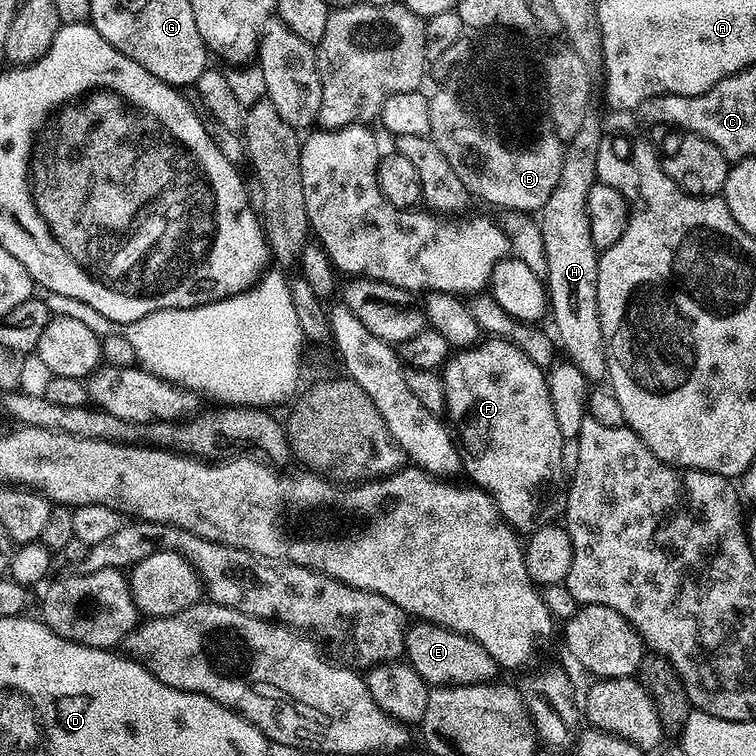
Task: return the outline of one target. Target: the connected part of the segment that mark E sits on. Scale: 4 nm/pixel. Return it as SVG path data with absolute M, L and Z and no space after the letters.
M416 622L404 633L404 656L429 686L486 684L497 679L498 665L478 642L449 628L438 628L427 622Z

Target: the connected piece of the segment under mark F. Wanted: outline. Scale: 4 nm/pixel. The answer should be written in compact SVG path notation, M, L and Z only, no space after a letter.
M488 338L475 346L457 351L443 365L442 381L444 383L444 412L446 413L447 423L454 433L455 439L459 441L460 463L463 475L469 476L471 483L475 487L483 488L491 495L492 501L500 512L502 519L508 523L517 533L531 534L544 524L551 524L563 513L564 498L566 495L566 475L562 468L562 446L564 439L558 430L558 421L554 419L554 406L550 406L550 390L548 389L548 377L545 369L539 368L537 361L533 357L526 355L521 348L514 346L509 340L503 338Z

